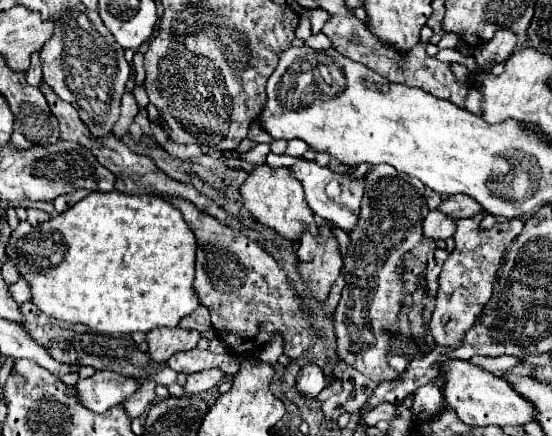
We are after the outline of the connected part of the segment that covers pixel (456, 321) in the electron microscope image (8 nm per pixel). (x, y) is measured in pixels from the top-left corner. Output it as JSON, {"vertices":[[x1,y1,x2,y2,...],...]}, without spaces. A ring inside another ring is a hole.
{"vertices":[[476,218,462,220,458,224,456,220,456,248,450,254,450,258,444,262,440,272,440,290,436,298,436,310,430,322,430,334,434,336,436,344,446,346,462,346,464,334,472,328,472,322,480,316,484,304,492,296,492,284,496,280,496,272,500,268,500,262,504,258,504,252,508,244,522,232,522,220,512,218,506,222,494,224,490,230,480,230,476,224]]}

